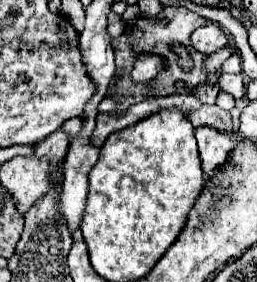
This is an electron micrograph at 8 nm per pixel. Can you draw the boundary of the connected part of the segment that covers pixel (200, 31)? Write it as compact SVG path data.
M211 24L211 26L205 26L205 28L197 28L191 34L191 46L201 54L213 54L219 48L227 46L227 36L219 26Z

